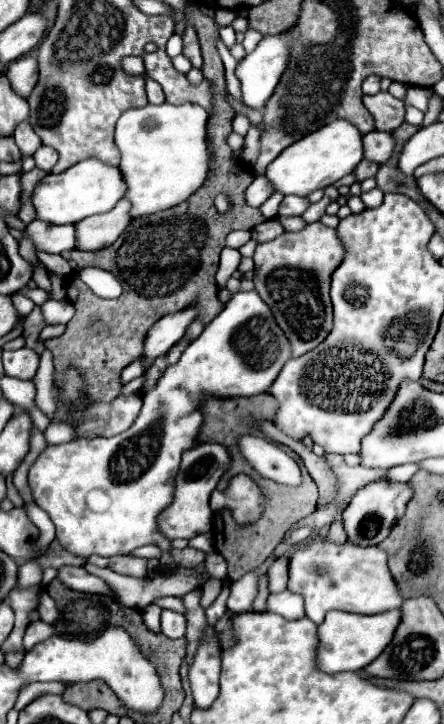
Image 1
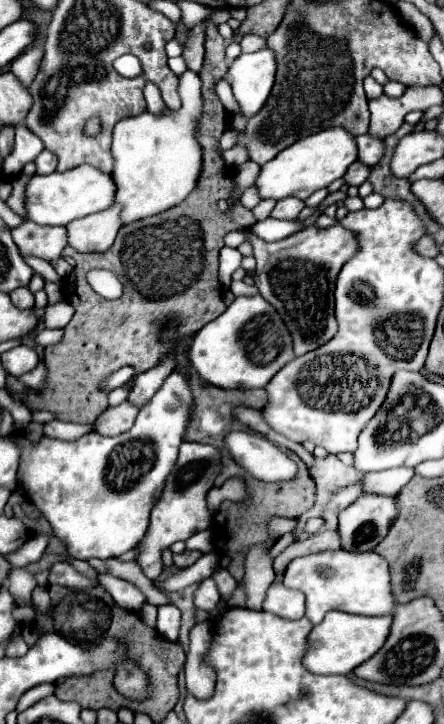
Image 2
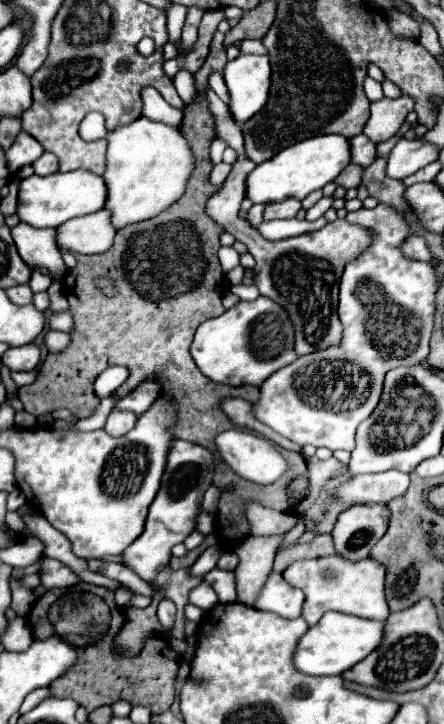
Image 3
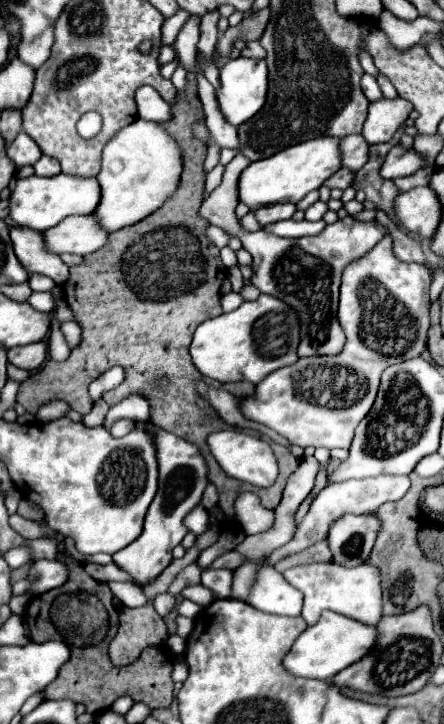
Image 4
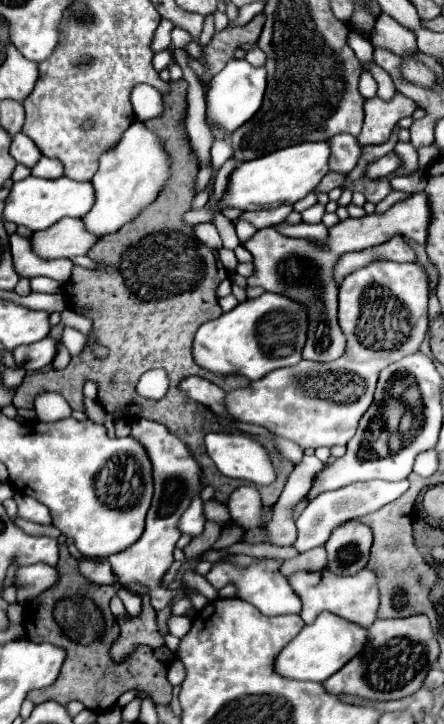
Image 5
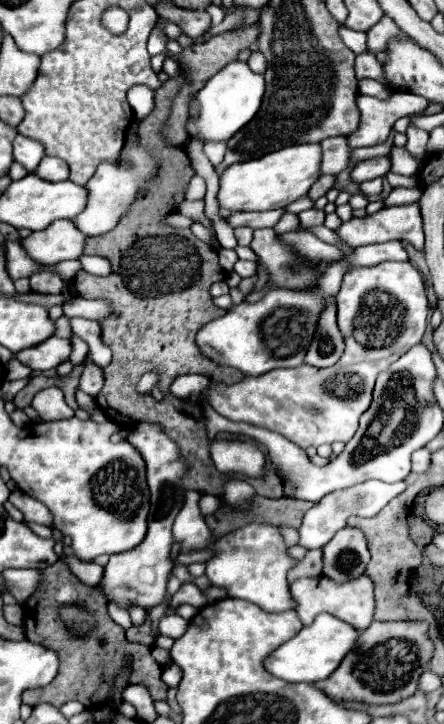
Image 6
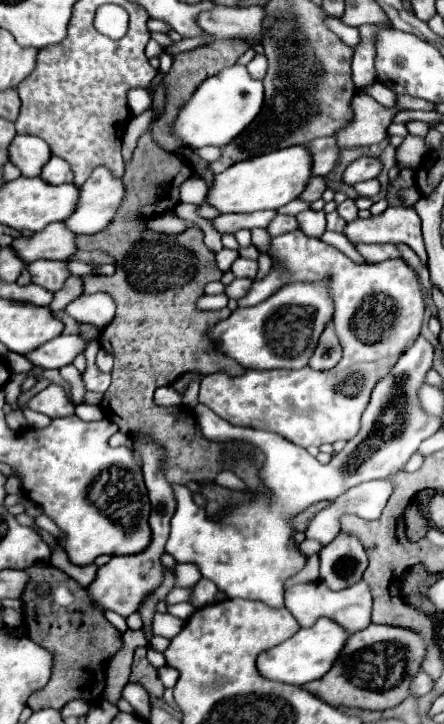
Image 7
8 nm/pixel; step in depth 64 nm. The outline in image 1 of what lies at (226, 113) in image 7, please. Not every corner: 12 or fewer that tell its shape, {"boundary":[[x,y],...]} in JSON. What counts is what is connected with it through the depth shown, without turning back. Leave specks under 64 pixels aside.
{"boundary":[[292,32],[264,36],[236,68],[242,98],[262,108],[290,62]]}

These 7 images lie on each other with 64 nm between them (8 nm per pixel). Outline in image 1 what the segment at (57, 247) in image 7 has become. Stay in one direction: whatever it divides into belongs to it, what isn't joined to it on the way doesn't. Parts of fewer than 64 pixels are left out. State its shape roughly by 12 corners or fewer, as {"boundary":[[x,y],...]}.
{"boundary":[[122,198],[106,214],[76,224],[78,248],[100,250],[130,224],[130,202]]}

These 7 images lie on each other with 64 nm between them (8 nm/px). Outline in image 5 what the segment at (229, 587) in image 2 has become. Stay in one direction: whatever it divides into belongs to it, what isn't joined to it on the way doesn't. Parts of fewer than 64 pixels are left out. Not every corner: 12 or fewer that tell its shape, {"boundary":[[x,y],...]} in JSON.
{"boundary":[[278,560],[248,568],[218,562],[206,574],[216,590],[238,598],[262,614],[300,614],[300,598]]}

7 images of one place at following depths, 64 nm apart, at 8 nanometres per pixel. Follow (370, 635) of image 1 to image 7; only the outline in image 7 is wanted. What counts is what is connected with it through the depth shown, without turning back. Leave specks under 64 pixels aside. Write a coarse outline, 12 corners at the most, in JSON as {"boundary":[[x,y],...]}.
{"boundary":[[318,618],[258,656],[264,678],[302,686],[322,678],[348,642]]}

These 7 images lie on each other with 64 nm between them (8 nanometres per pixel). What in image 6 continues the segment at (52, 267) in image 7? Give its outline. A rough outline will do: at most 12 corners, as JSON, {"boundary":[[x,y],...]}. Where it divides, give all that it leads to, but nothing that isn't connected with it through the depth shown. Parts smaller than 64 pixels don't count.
{"boundary":[[58,274],[30,276],[32,292],[60,294],[64,282]]}

